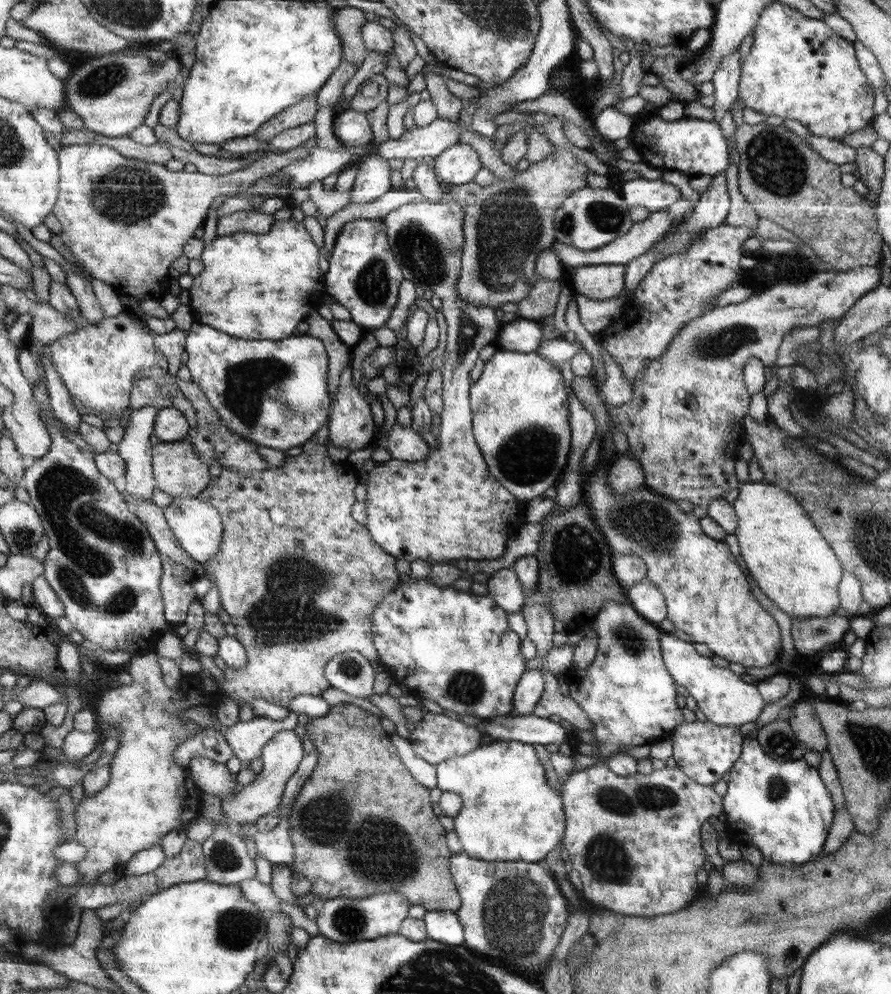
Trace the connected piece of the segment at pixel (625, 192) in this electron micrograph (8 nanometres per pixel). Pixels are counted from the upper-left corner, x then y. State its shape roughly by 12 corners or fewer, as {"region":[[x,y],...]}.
{"region":[[662,178],[624,181],[628,206],[664,210],[680,199],[678,187]]}

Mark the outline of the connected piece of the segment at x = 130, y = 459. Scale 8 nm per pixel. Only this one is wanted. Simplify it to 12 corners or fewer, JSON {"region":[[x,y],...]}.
{"region":[[133,409],[117,454],[126,493],[152,501],[150,436],[158,410]]}

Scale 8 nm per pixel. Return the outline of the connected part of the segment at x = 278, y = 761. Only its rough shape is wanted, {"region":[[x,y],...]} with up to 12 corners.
{"region":[[294,730],[262,749],[254,781],[222,800],[229,822],[277,813],[304,757]]}

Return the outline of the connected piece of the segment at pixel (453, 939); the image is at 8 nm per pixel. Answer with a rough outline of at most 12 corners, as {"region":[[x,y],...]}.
{"region":[[427,911],[428,939],[464,945],[464,929],[455,912]]}

